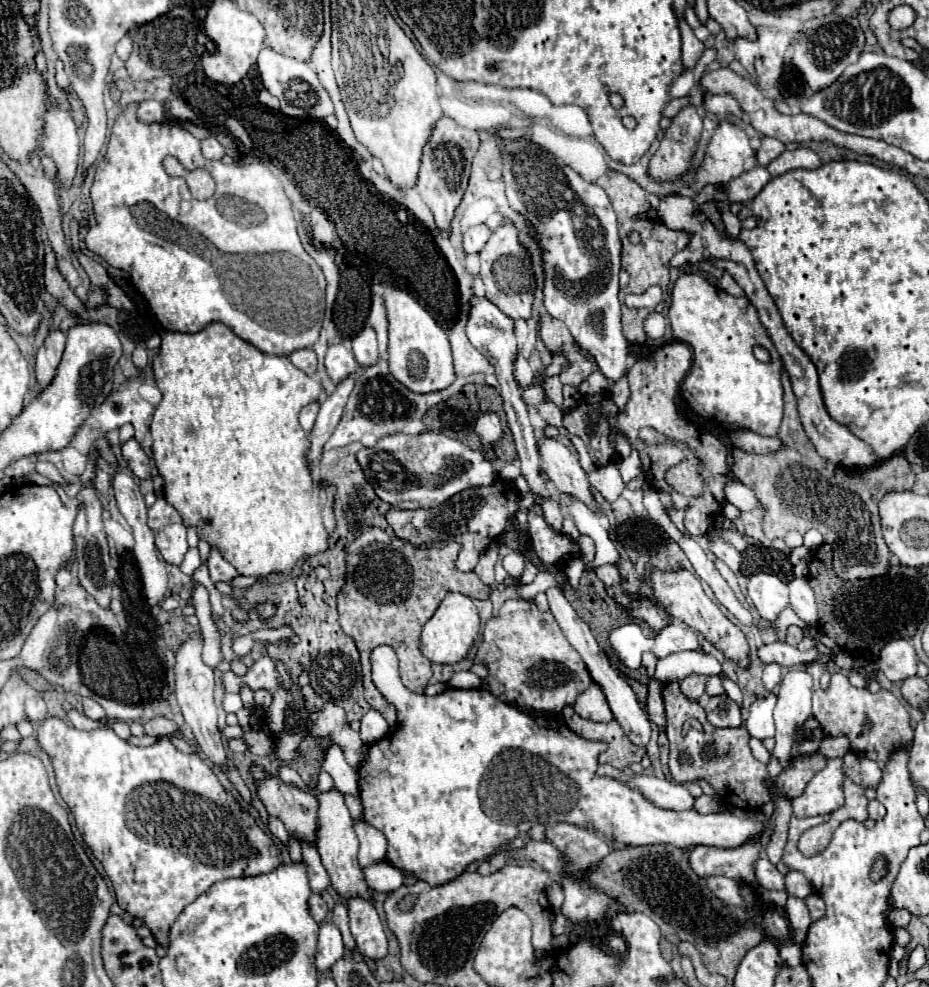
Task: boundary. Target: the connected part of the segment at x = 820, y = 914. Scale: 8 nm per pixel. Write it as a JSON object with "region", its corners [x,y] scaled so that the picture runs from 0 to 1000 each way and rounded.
{"region":[[[881,906],[870,908],[870,910],[868,910],[868,916],[870,916],[870,922],[872,922],[872,926],[874,926],[876,932],[887,930],[887,926],[889,926],[889,916],[887,916],[887,912],[885,912]]]}

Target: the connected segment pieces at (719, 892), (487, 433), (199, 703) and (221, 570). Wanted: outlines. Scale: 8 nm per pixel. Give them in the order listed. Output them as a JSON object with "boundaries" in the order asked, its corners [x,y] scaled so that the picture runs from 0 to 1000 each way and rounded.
{"boundaries":[[[[762,888],[760,896],[777,914],[799,918],[799,908],[797,908],[794,896],[790,892],[786,892],[781,888]]],[[[521,419],[521,421],[517,421],[510,436],[512,436],[512,440],[515,440],[517,446],[519,446],[519,454],[521,454],[523,462],[525,462],[527,466],[532,466],[530,448],[538,446],[538,442],[540,442],[540,432],[538,432],[536,421],[534,421],[534,419]]],[[[205,642],[192,657],[189,661],[189,669],[187,669],[187,689],[189,689],[189,709],[196,717],[196,725],[200,729],[200,734],[207,738],[211,752],[215,754],[217,762],[235,776],[241,774],[243,770],[243,762],[241,756],[237,752],[237,740],[235,740],[235,719],[230,713],[230,679],[226,675],[220,673],[217,669],[217,644],[215,642]]],[[[233,553],[226,555],[224,575],[226,575],[226,586],[228,586],[228,590],[248,590],[248,588],[252,588],[252,586],[256,584],[254,575],[248,573],[248,571],[239,565],[239,561],[235,559]]]]}

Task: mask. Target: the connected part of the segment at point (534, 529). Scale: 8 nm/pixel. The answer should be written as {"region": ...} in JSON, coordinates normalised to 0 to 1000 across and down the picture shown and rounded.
{"region":[[[575,519],[568,521],[568,541],[577,563],[588,571],[601,571],[601,565],[605,567],[622,561],[622,551],[618,547],[603,539],[596,539],[586,529],[586,525]]]}

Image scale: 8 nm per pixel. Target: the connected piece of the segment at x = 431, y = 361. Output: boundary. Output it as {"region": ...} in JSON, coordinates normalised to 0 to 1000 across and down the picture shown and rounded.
{"region":[[[416,292],[416,316],[418,316],[418,359],[420,377],[439,395],[448,399],[461,399],[482,393],[491,384],[484,347],[478,334],[469,328],[463,316],[448,306],[439,296],[431,292]]]}

